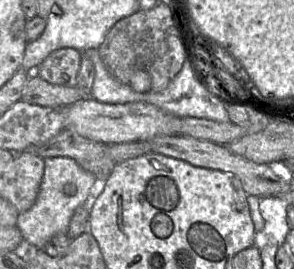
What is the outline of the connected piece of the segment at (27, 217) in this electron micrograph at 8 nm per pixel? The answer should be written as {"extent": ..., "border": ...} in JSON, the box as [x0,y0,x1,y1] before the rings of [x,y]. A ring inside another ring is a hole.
{"extent":[16,157,96,249],"border":[[[66,157],[44,158],[44,175],[39,188],[39,192],[33,206],[22,213],[19,213],[16,227],[20,230],[25,244],[43,249],[46,243],[56,234],[66,234],[70,220],[75,210],[87,204],[92,197],[93,186],[96,182],[96,177],[90,172],[82,169],[74,160]],[[67,184],[74,184],[77,188],[74,195],[64,193],[64,188]]]}

